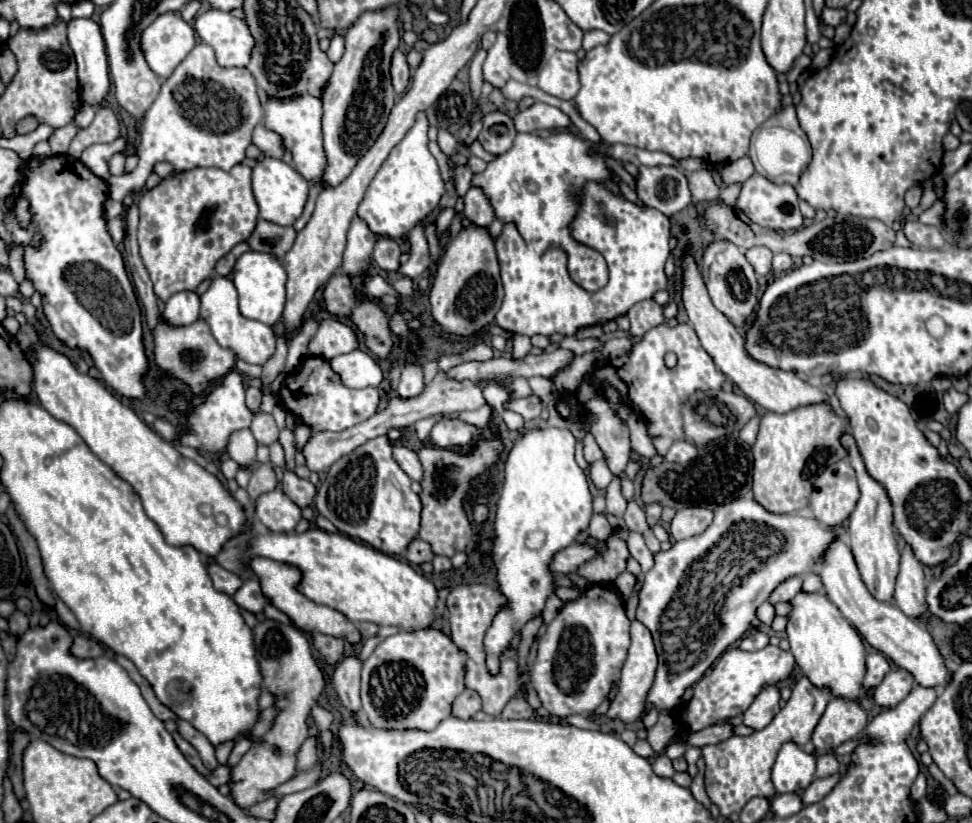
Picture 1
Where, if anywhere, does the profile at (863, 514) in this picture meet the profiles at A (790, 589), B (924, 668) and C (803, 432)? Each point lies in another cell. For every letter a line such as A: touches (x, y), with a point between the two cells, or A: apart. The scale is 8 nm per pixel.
A: apart
B: touches (862, 579)
C: touches (843, 445)

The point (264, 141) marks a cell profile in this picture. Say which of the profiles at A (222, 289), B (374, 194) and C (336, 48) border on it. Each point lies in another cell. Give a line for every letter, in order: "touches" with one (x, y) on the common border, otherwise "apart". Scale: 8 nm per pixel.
A: apart
B: apart
C: apart

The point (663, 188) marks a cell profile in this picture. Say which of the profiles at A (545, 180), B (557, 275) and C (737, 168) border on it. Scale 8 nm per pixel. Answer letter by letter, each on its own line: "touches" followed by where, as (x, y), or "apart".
A: touches (657, 165)
B: touches (658, 210)
C: apart

